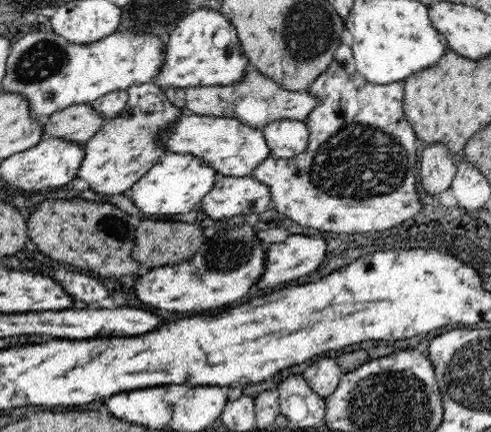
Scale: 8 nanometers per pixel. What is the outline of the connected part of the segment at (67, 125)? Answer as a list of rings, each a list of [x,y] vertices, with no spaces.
[[[91,104],[64,109],[43,121],[44,138],[61,138],[83,145],[106,124],[106,120],[93,111]]]

